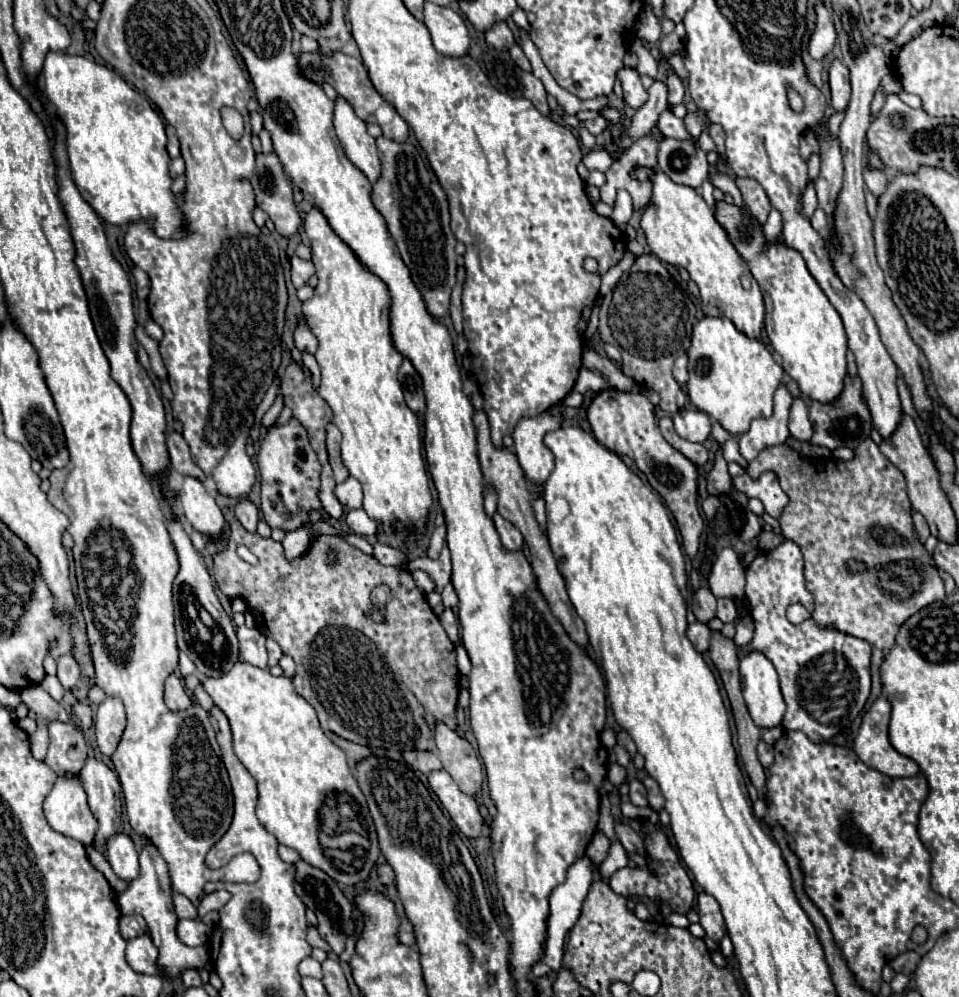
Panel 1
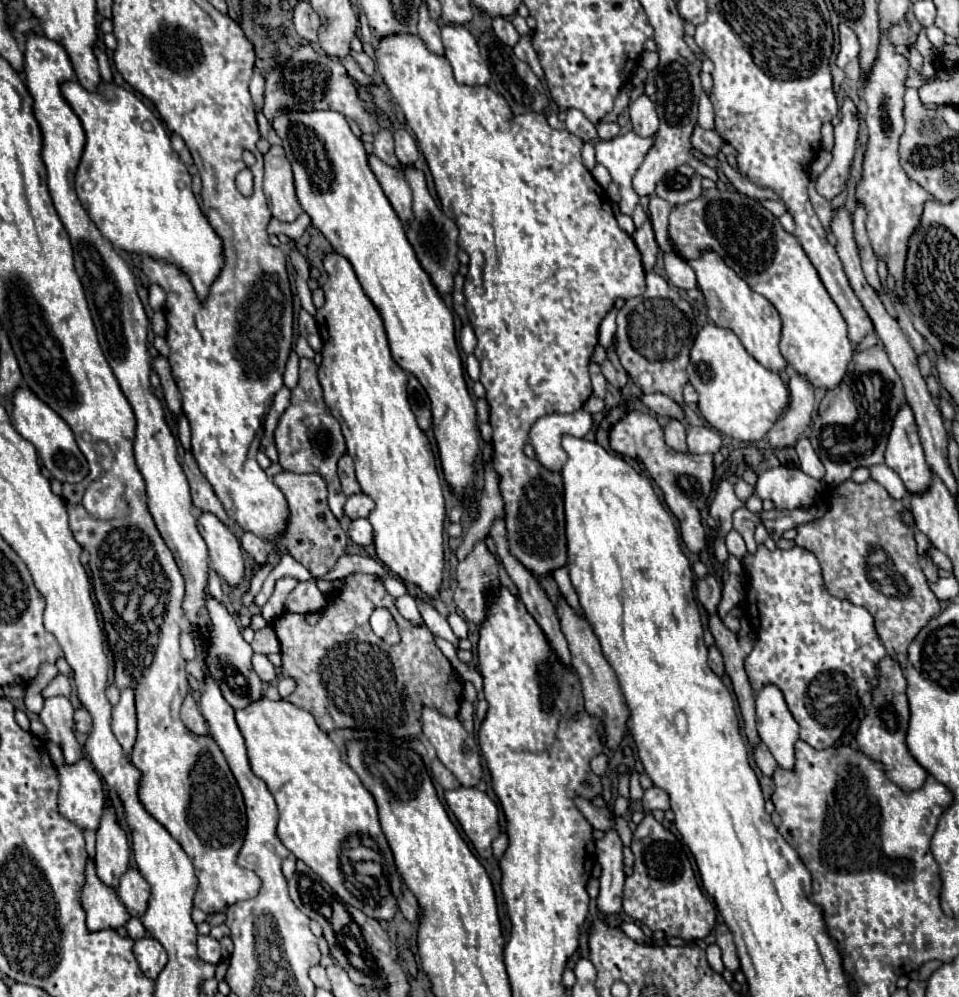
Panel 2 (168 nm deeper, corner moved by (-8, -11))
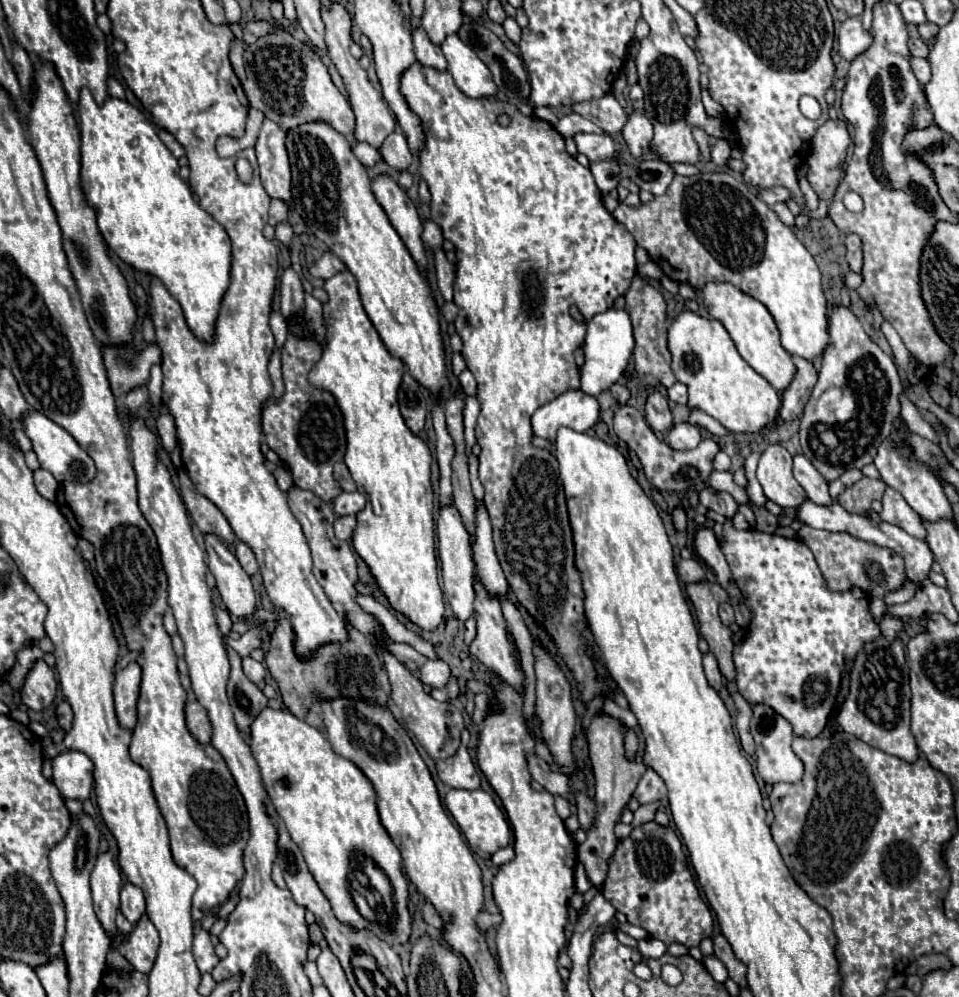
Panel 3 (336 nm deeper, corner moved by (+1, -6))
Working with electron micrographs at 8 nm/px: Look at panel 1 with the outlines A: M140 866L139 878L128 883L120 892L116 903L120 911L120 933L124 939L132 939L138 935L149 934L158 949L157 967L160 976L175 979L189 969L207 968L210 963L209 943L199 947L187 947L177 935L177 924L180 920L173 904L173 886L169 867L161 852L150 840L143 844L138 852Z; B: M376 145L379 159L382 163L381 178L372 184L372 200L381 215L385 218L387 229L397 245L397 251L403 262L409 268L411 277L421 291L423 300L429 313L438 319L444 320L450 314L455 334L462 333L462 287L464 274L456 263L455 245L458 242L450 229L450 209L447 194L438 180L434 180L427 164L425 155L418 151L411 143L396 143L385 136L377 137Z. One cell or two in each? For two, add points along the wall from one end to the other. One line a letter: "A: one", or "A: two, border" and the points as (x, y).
A: two, border (120, 916), (138, 914), (145, 922), (148, 933)
B: two, border (459, 272), (456, 275), (455, 284), (450, 292), (448, 313)

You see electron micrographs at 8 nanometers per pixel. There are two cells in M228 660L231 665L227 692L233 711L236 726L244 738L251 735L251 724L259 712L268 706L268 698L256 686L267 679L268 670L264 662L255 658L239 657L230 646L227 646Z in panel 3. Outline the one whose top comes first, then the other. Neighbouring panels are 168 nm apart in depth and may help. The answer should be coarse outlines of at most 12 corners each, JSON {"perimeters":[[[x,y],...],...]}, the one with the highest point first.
{"perimeters":[[[227,646],[231,665],[227,692],[244,738],[268,706],[242,670],[241,657]],[[249,656],[241,658],[244,674],[252,683],[267,679],[264,662]]]}

